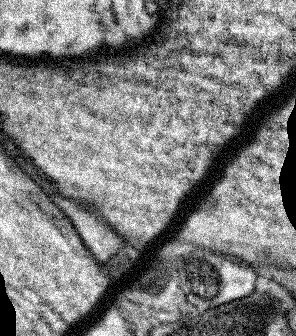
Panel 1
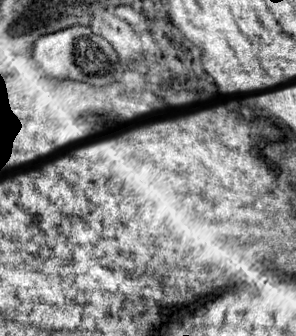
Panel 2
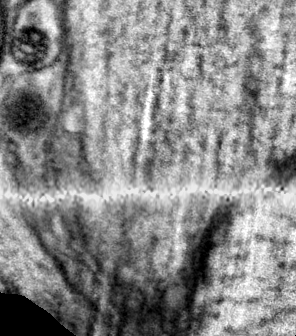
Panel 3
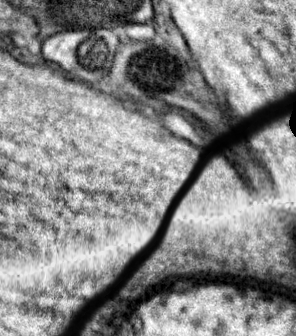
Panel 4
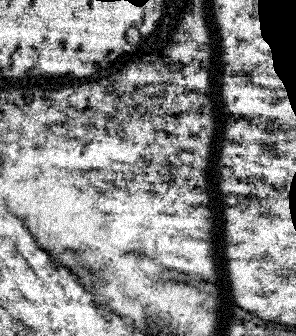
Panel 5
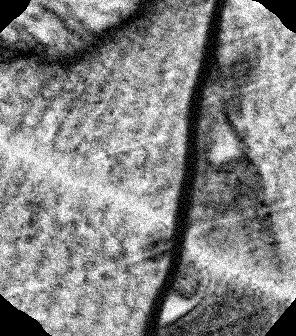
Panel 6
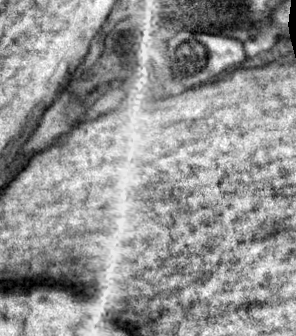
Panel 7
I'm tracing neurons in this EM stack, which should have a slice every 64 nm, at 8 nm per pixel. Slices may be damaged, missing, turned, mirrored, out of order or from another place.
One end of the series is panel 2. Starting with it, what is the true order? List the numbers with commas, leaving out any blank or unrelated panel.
2, 6, 1, 7, 4, 5, 3

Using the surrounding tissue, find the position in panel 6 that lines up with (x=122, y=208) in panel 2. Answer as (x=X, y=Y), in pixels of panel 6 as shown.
(x=109, y=149)

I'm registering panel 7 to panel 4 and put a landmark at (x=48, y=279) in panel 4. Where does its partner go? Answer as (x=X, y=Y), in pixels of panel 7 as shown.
(x=256, y=276)

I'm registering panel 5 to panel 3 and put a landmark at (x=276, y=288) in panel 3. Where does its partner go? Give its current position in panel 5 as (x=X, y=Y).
(x=42, y=3)

